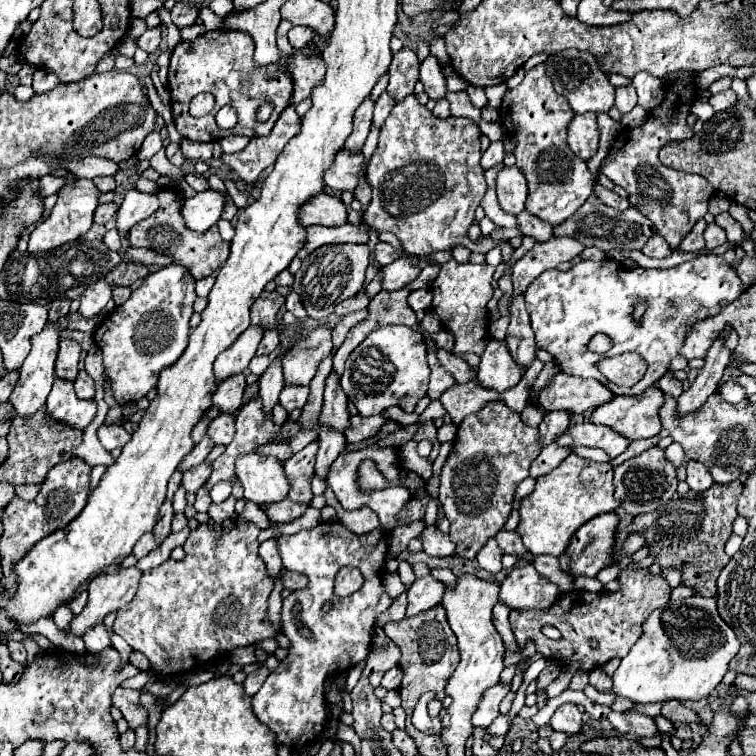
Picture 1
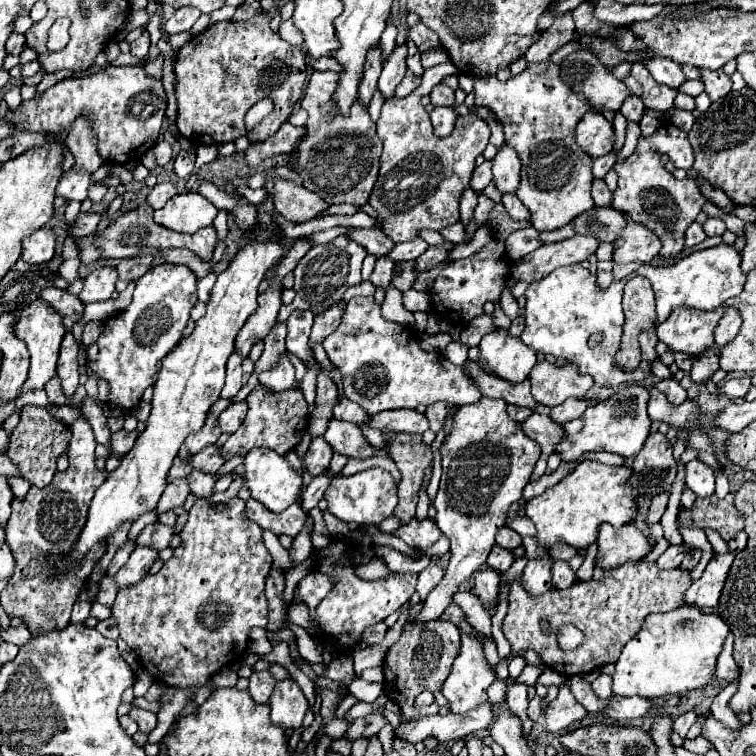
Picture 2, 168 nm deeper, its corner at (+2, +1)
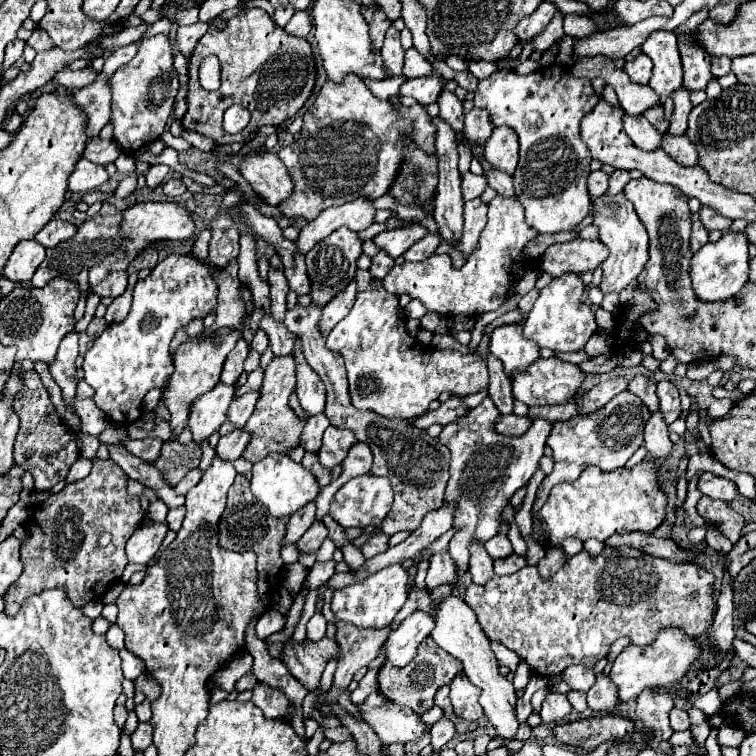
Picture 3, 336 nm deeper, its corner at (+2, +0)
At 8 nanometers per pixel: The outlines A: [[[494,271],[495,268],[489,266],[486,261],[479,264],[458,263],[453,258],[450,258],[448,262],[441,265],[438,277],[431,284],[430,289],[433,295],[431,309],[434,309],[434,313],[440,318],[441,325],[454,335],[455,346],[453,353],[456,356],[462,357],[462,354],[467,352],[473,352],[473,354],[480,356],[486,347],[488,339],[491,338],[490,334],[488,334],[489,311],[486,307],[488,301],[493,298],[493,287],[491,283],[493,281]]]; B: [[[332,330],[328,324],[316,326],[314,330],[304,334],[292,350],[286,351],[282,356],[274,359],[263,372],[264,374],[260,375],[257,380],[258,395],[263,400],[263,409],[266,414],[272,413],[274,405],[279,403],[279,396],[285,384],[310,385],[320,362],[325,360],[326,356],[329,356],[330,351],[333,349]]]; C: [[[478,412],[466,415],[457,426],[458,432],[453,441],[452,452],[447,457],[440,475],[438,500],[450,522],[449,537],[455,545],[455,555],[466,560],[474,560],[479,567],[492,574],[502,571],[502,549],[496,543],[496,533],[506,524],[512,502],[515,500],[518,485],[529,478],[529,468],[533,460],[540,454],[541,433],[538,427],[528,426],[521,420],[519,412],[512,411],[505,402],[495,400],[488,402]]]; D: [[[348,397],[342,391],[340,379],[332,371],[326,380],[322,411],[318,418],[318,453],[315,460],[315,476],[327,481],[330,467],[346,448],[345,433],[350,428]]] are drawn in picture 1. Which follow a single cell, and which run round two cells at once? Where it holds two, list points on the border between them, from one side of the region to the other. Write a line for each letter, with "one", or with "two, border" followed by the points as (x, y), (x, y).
A: one
B: two, border (281, 356), (283, 381), (285, 383)
C: two, border (494, 537), (490, 537), (487, 540), (475, 555), (475, 558)
D: two, border (318, 426), (322, 424), (344, 435)

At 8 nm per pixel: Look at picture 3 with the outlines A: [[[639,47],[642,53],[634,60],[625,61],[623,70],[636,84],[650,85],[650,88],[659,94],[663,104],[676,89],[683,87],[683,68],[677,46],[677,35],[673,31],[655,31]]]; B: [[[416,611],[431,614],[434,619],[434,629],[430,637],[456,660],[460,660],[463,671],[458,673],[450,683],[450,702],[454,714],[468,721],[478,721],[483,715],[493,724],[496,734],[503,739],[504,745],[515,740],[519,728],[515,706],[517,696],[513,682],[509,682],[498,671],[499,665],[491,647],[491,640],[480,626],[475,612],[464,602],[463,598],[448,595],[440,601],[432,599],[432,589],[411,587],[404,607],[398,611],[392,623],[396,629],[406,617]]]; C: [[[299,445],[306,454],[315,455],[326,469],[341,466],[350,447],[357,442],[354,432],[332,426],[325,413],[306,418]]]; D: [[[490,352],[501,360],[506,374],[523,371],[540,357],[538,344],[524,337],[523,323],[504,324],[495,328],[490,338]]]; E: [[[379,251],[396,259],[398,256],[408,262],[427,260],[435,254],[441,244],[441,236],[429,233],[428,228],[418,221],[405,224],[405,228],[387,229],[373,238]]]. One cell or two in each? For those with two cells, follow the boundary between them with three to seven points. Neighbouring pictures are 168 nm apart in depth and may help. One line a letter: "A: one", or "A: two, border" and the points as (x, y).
A: two, border (642, 53), (652, 62), (649, 84)
B: two, border (463, 670), (463, 673), (480, 690), (478, 702), (484, 714)
C: two, border (330, 424), (323, 431), (322, 443), (315, 455)
D: one
E: two, border (429, 233), (418, 239), (403, 255)

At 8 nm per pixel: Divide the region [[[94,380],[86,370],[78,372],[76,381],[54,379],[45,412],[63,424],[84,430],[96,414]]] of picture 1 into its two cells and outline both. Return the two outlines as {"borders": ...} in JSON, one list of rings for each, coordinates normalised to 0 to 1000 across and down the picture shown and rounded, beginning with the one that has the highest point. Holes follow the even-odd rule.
{"borders":[[[[114,489],[103,492],[101,504],[97,505],[101,522],[107,529],[126,529],[127,513],[124,513],[124,503]]],[[[71,501],[60,545],[83,561],[111,569],[127,548],[126,529],[107,529],[101,522],[97,505]]]]}

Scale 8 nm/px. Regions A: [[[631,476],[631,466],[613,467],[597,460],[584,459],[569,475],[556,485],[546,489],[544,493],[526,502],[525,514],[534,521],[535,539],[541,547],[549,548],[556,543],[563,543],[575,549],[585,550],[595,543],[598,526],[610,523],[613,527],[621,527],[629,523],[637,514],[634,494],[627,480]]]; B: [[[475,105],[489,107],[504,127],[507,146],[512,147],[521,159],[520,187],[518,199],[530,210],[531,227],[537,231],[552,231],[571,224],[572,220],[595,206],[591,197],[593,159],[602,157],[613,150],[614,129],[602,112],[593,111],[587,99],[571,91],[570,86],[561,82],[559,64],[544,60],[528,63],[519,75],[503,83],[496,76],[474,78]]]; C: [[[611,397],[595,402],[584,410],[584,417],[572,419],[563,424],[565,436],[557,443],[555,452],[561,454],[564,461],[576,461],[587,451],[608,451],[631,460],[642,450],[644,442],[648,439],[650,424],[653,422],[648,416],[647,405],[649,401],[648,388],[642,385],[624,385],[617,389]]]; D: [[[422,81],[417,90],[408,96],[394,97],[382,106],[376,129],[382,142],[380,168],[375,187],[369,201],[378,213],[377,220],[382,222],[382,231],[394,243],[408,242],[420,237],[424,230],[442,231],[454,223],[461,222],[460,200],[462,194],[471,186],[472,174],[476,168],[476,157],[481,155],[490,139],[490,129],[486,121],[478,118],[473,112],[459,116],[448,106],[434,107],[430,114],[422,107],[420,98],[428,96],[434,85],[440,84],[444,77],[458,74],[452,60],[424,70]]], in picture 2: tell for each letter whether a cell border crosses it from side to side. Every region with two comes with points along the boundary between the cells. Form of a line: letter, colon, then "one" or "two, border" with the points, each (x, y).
A: one
B: two, border (590, 110), (577, 122), (574, 129), (574, 138), (575, 142), (592, 159)
C: one
D: two, border (430, 114), (429, 119), (433, 132), (438, 137), (450, 133), (458, 115)

